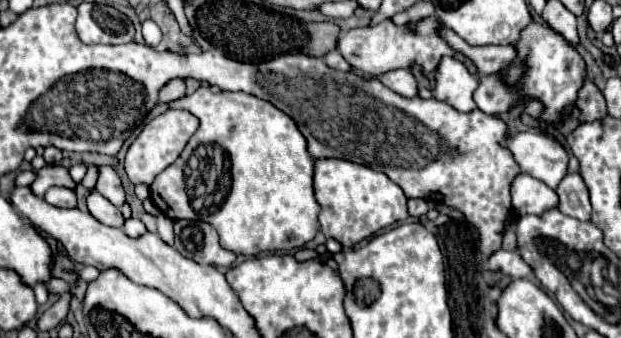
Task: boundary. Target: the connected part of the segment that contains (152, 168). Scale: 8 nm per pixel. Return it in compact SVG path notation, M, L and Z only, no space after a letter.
M168 110L162 116L150 120L126 152L124 168L126 168L128 178L134 184L142 182L142 184L150 186L152 180L180 156L180 152L184 150L188 138L196 132L196 126L198 126L196 118L192 118L192 114L188 114L186 110Z

